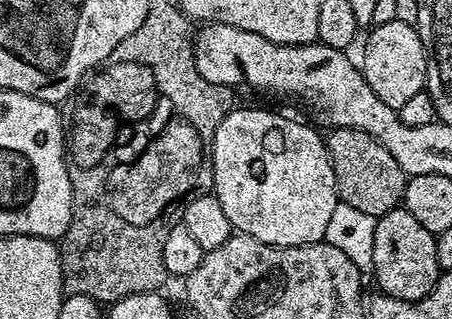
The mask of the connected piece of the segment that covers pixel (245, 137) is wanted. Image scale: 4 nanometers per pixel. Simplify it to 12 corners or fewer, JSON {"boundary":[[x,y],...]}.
{"boundary":[[242,107],[214,134],[235,232],[325,240],[340,202],[325,138]]}

